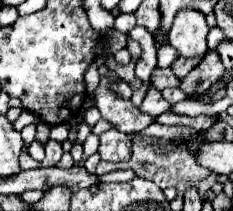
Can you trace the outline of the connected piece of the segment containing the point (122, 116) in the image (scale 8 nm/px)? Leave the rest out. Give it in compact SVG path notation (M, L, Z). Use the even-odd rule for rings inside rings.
M110 72L110 78L102 78L100 86L96 90L96 104L98 104L102 118L112 122L124 134L134 134L134 132L144 130L146 126L150 126L154 122L154 118L150 114L140 112L136 106L132 106L130 100L122 100L122 98L114 96L108 90L110 80L116 80L114 72Z

